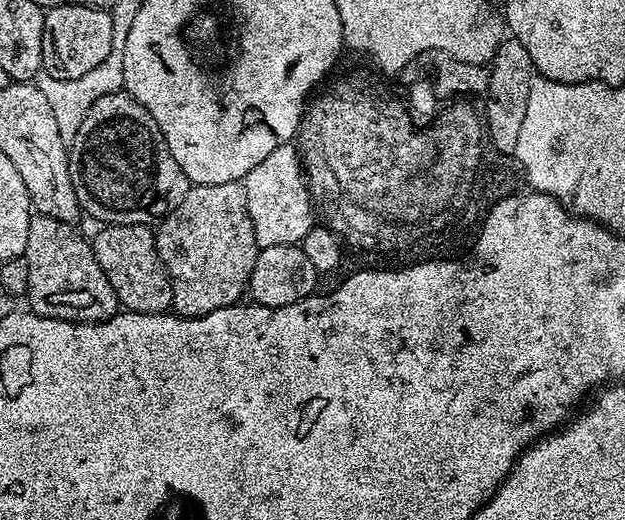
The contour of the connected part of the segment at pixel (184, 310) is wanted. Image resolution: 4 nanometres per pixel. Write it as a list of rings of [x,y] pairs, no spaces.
[[[239,182],[229,184],[192,185],[191,191],[158,223],[155,230],[157,252],[167,269],[171,281],[174,313],[181,318],[200,318],[217,308],[234,306],[251,285],[253,264],[257,264],[260,249],[253,236],[253,220],[249,220],[249,208],[245,204],[245,192]]]

